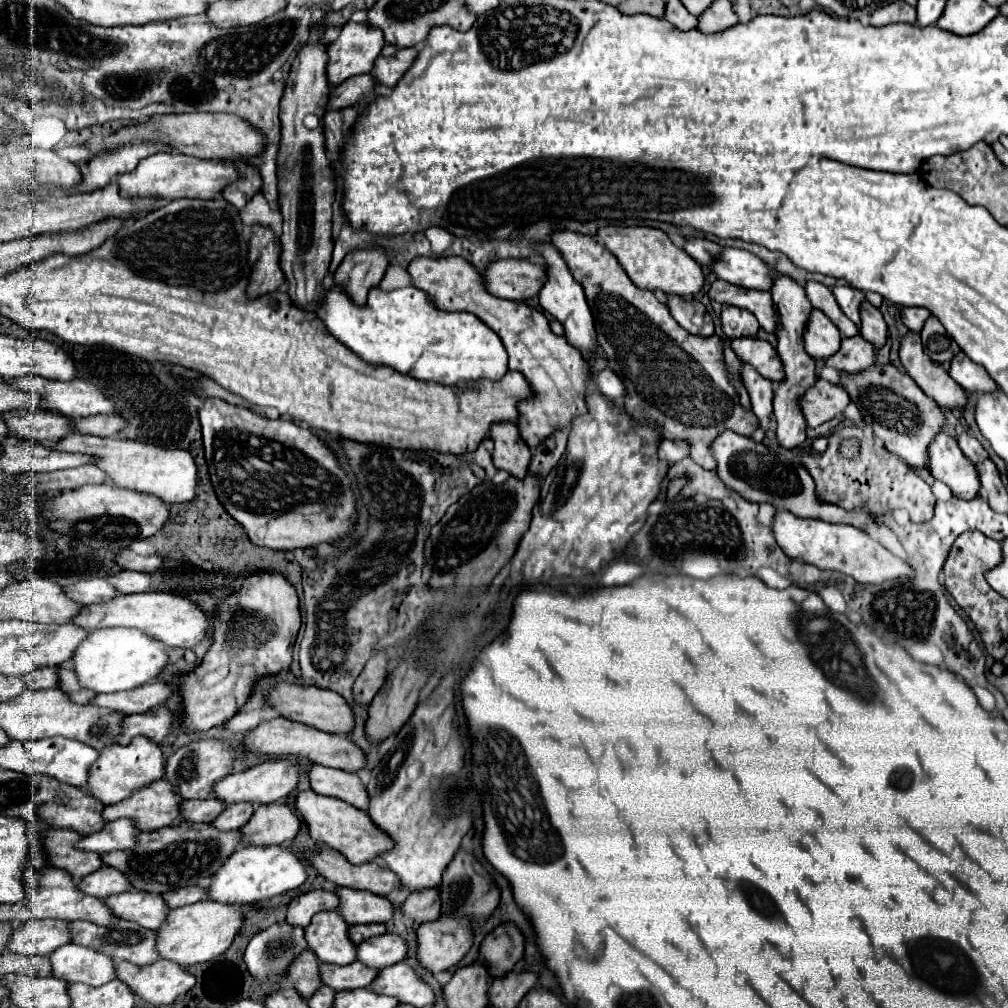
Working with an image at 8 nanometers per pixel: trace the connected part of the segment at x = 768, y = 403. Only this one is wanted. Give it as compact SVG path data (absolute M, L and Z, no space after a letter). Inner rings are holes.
M744 365L742 379L744 379L744 385L746 385L750 401L752 401L752 411L760 419L762 429L768 431L770 419L772 419L772 397L774 397L772 381L760 377L754 369L750 369L750 365Z

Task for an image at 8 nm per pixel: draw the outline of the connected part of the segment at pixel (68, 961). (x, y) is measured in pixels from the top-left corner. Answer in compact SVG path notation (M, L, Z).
M66 943L48 955L52 963L52 977L62 979L66 983L86 983L86 985L104 985L114 975L114 961L94 949L78 947L74 943Z

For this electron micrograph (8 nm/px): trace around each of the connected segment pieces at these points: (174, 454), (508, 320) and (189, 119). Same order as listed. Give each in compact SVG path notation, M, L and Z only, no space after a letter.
M72 433L64 437L64 441L50 445L58 451L86 453L96 455L96 463L108 475L108 483L148 495L156 495L164 499L164 503L184 503L196 497L196 465L188 451L184 449L162 449L156 445L140 443L140 441L124 441L124 439L108 439Z
M416 257L408 265L408 273L416 287L426 291L440 309L444 311L468 311L482 319L490 329L502 339L510 361L508 367L518 371L528 381L532 395L518 403L518 431L528 443L532 453L538 443L552 435L556 429L572 423L576 415L586 413L586 381L588 367L576 347L572 347L566 337L552 333L548 319L522 301L506 301L492 297L484 285L484 277L462 257Z
M198 111L198 113L182 113L182 115L152 115L144 123L122 127L120 131L112 133L98 145L92 145L86 141L82 147L88 149L90 155L78 165L84 165L88 159L92 159L92 155L96 155L96 151L104 151L104 147L120 147L120 143L132 143L132 139L160 139L162 143L172 143L172 149L178 149L180 153L192 155L198 159L242 159L250 155L262 155L264 151L262 133L250 123L228 113Z

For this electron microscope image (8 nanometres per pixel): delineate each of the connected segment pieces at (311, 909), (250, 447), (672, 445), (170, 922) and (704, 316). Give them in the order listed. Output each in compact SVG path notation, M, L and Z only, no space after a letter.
M324 889L308 891L308 893L296 897L294 901L290 901L288 913L286 913L286 923L292 923L294 927L306 927L314 913L336 911L336 909L338 909L336 893L324 891Z
M206 399L204 401L204 407L200 409L200 423L202 423L202 435L204 435L206 463L208 463L210 481L212 481L212 487L216 491L216 497L220 499L220 503L228 511L228 515L232 515L232 519L236 519L236 523L246 531L246 535L252 543L256 543L260 547L276 549L276 551L278 549L298 549L298 547L304 549L304 547L314 547L318 543L332 543L348 531L348 527L352 525L350 517L356 513L356 503L354 503L354 493L350 489L350 481L348 481L346 473L342 471L342 467L338 465L332 451L326 445L322 445L310 429L300 429L292 421L284 421L284 419L266 419L266 417L246 409L246 407L230 405L230 403L220 401L220 399Z
M680 439L660 443L660 459L666 459L668 463L676 463L684 457L688 457L688 443L684 443Z
M198 901L192 905L184 905L178 909L172 909L166 915L164 925L156 931L156 951L162 959L174 961L180 967L206 963L216 957L220 957L230 943L234 941L236 933L242 927L242 911L238 905L224 905L216 901Z
M670 295L668 299L670 299L668 309L670 309L672 317L684 329L688 329L692 335L704 335L704 337L714 335L712 317L708 315L706 307L700 301L696 301L696 299L688 301L688 299L682 299L682 297L676 297L676 295L674 297Z

